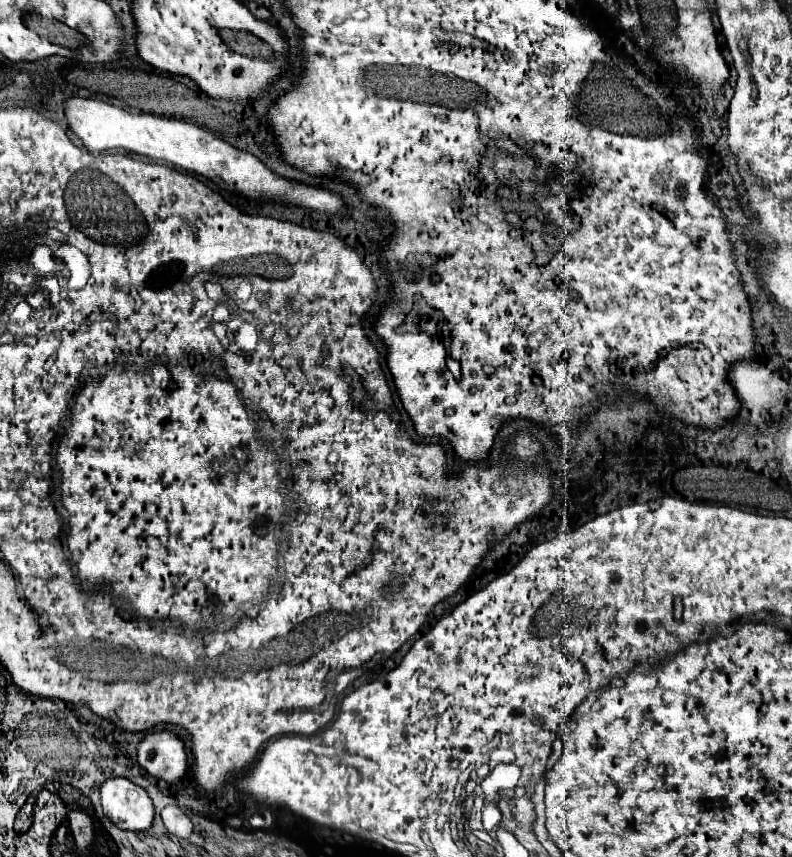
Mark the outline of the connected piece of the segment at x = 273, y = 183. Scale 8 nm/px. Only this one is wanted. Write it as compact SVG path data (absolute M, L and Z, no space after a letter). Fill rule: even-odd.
M72 96L64 102L64 114L66 114L68 128L80 138L84 148L92 154L114 150L114 148L124 148L124 150L132 150L136 154L148 156L152 160L170 162L188 172L202 174L204 178L212 180L216 186L228 192L244 194L248 198L276 198L276 200L308 206L312 210L334 212L334 214L342 214L344 210L342 198L338 198L336 194L322 190L322 188L314 188L314 186L306 186L306 184L280 178L250 152L230 146L228 142L216 138L214 134L206 132L204 128L192 122L148 114L148 112L132 114L130 110L124 110L110 102L102 102L96 98L78 98L78 96Z

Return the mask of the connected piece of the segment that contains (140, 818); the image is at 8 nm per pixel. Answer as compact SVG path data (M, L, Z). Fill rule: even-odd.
M110 778L100 788L106 818L122 830L148 830L154 820L154 804L144 788L128 778Z

